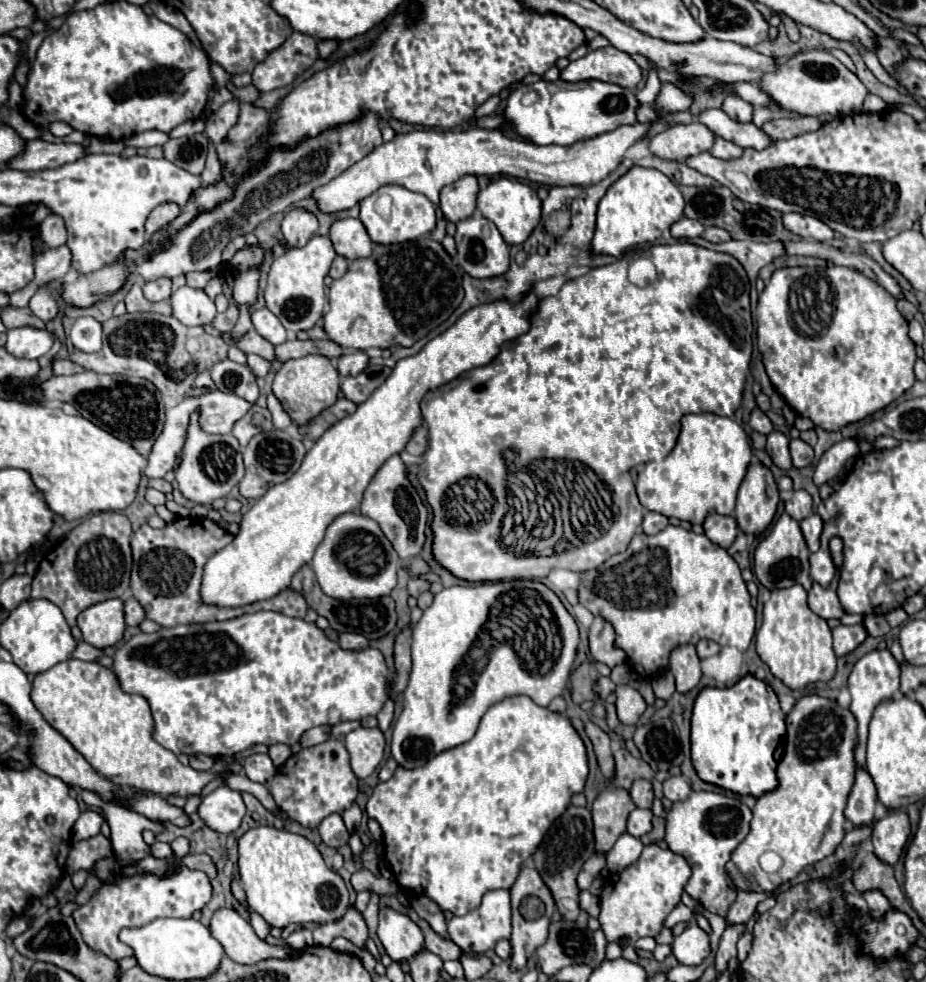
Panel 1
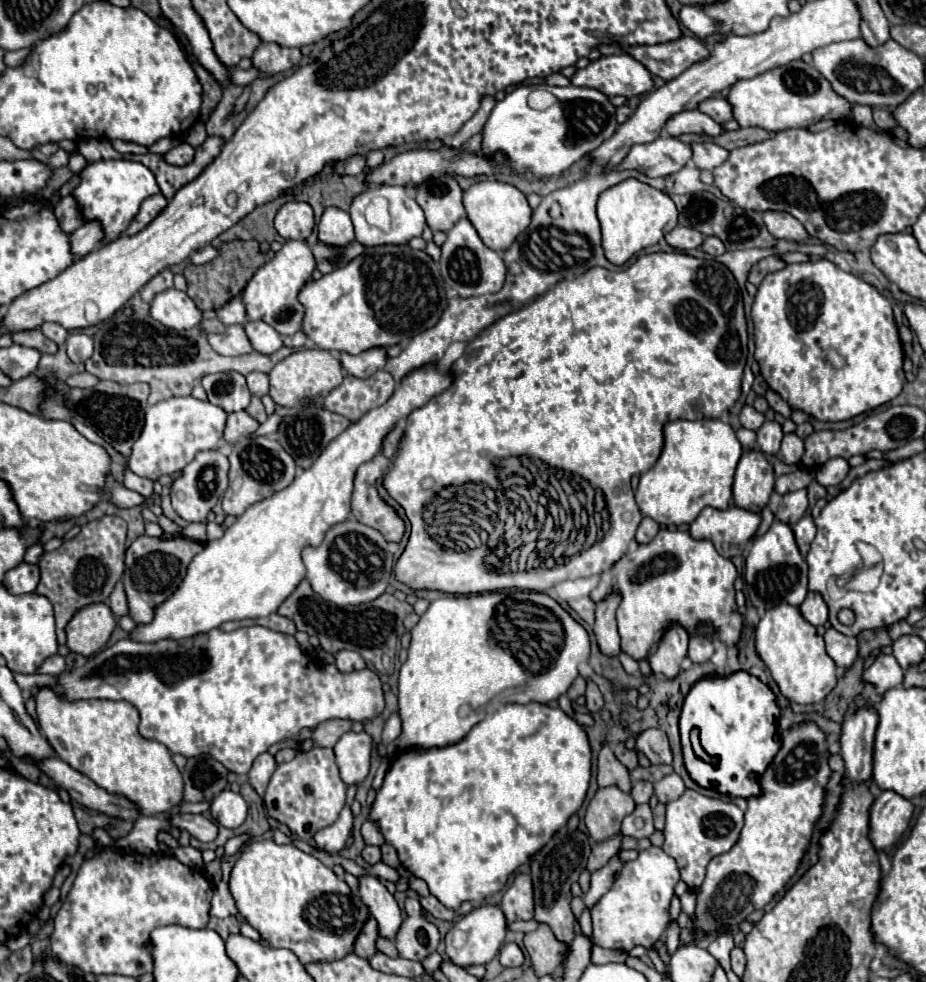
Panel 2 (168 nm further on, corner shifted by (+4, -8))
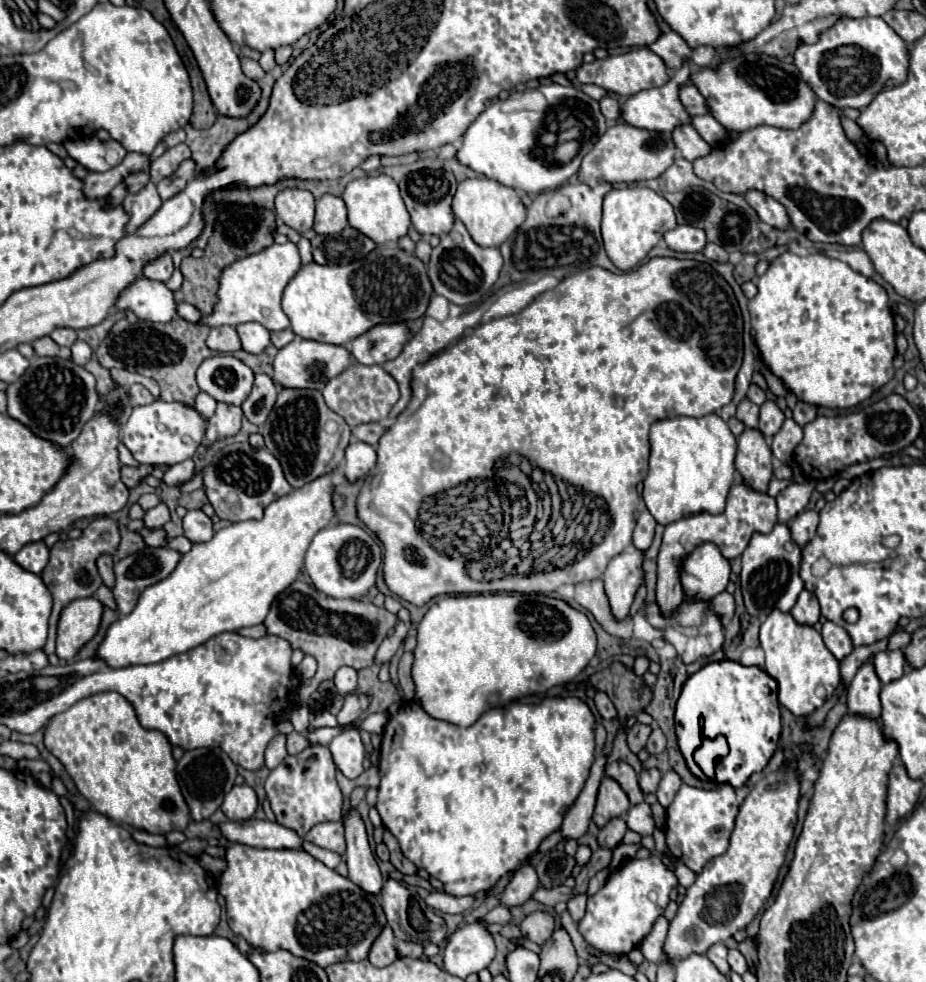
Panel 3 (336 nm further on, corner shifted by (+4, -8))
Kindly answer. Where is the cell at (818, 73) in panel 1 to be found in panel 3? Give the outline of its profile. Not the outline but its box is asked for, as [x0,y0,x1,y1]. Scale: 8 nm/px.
[692,53,816,133]

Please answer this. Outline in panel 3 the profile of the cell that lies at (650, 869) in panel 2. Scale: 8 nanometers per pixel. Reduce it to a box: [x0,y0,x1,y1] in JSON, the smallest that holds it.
[578,851,678,955]

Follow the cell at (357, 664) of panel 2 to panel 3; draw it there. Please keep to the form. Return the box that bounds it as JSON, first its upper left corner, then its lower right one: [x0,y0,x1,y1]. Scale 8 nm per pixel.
[334,667,358,695]

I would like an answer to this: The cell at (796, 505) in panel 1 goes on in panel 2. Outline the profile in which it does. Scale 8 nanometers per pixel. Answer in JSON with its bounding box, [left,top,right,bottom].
[776,489,808,527]

